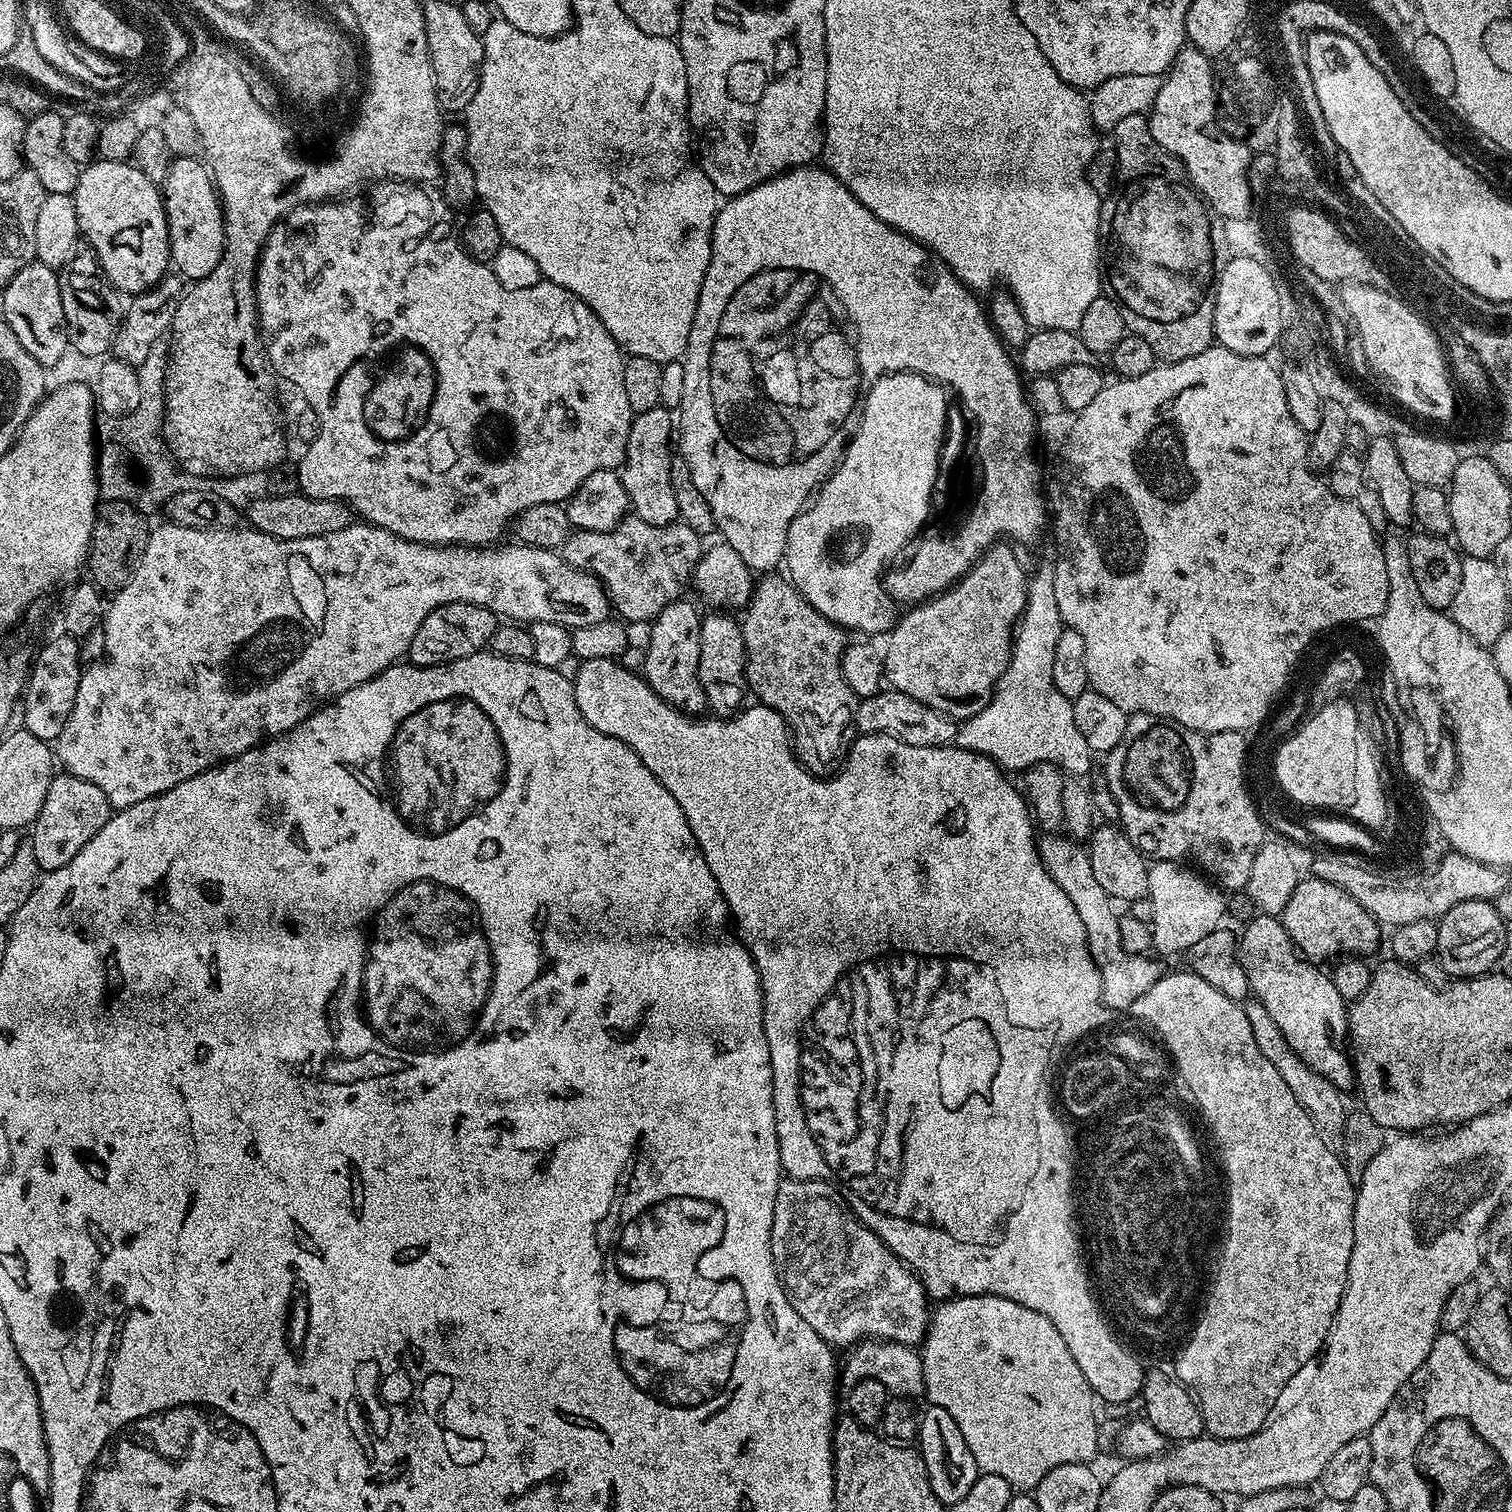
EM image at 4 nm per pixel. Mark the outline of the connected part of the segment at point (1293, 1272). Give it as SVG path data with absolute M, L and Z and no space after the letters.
M1191 970L1183 971L1184 972L1172 972L1169 976L1168 973L1161 975L1160 979L1154 982L1154 986L1150 986L1150 990L1146 990L1146 994L1142 994L1142 998L1138 998L1132 1003L1130 1012L1131 1015L1136 1015L1133 1017L1135 1017L1137 1021L1143 1022L1153 1033L1155 1033L1158 1037L1159 1043L1166 1049L1171 1063L1174 1065L1175 1071L1178 1073L1179 1079L1180 1076L1184 1079L1184 1084L1188 1087L1189 1094L1196 1099L1196 1104L1200 1107L1200 1112L1204 1115L1204 1120L1208 1123L1208 1128L1212 1131L1213 1138L1216 1139L1216 1148L1220 1151L1220 1164L1224 1167L1224 1171L1222 1172L1223 1183L1225 1184L1229 1182L1229 1180L1232 1180L1232 1236L1228 1236L1228 1252L1224 1252L1224 1268L1220 1268L1220 1280L1216 1280L1216 1292L1212 1292L1212 1304L1208 1304L1208 1316L1204 1316L1204 1324L1200 1324L1200 1332L1196 1332L1196 1340L1192 1340L1192 1344L1184 1340L1182 1347L1180 1348L1181 1352L1176 1356L1176 1376L1180 1379L1177 1381L1179 1381L1183 1387L1187 1388L1188 1391L1196 1397L1196 1403L1200 1405L1200 1413L1204 1419L1205 1433L1217 1440L1237 1440L1238 1438L1252 1436L1268 1423L1270 1417L1273 1415L1274 1409L1272 1409L1272 1407L1275 1406L1276 1399L1280 1396L1280 1391L1291 1382L1292 1376L1298 1375L1299 1372L1303 1370L1304 1364L1310 1363L1312 1359L1315 1361L1318 1353L1325 1347L1328 1339L1328 1331L1332 1325L1332 1318L1338 1310L1340 1299L1344 1293L1344 1287L1348 1281L1350 1254L1352 1253L1352 1247L1354 1246L1354 1210L1356 1209L1357 1185L1348 1177L1348 1171L1345 1170L1344 1162L1340 1159L1339 1155L1328 1150L1325 1143L1318 1138L1310 1114L1299 1104L1298 1099L1296 1099L1294 1094L1290 1092L1289 1087L1286 1086L1286 1083L1284 1083L1281 1075L1278 1074L1274 1066L1263 1057L1261 1050L1258 1048L1258 1045L1254 1040L1254 1032L1250 1028L1250 1022L1247 1021L1245 1009L1241 1007L1237 1001L1226 998L1226 994L1222 994L1222 990L1214 990L1214 986L1210 986L1210 982L1206 982L1206 978L1198 978L1198 974L1194 974Z

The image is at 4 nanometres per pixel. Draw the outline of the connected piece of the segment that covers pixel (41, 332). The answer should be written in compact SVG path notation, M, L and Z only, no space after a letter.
M31 264L9 286L6 299L8 308L6 314L10 318L10 330L26 346L26 351L40 364L51 366L56 364L64 355L69 355L70 345L66 325L70 318L66 318L66 294L62 290L60 272L49 264Z

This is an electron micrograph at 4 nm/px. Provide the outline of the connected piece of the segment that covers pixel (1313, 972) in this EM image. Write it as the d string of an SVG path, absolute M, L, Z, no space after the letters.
M1256 914L1253 917L1253 920L1245 926L1244 933L1241 931L1238 936L1240 965L1242 970L1246 970L1251 995L1260 1000L1283 1037L1286 1038L1286 1042L1306 1066L1328 1079L1339 1090L1346 1090L1348 1087L1351 1089L1354 1084L1354 1069L1348 1049L1349 1005L1342 998L1342 994L1338 994L1331 975L1325 969L1324 972L1320 969L1323 967L1317 966L1301 955L1277 917L1263 914Z

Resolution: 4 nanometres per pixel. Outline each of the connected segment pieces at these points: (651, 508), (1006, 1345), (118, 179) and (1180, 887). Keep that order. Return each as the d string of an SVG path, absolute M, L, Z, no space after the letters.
M664 406L635 413L630 426L630 434L626 438L624 462L618 472L635 519L650 522L654 526L677 523L678 501L674 498L674 486L670 486L670 470L673 459L673 413L671 416Z
M958 1296L945 1299L935 1305L931 1313L928 1330L922 1341L922 1370L924 1371L924 1396L928 1404L942 1406L958 1422L958 1430L962 1430L962 1438L966 1438L966 1446L970 1446L970 1454L974 1454L974 1462L981 1473L998 1474L998 1478L1006 1478L1006 1482L1016 1490L1034 1490L1054 1466L1067 1464L1088 1464L1098 1451L1098 1419L1092 1409L1094 1393L1086 1382L1082 1370L1078 1370L1078 1362L1074 1362L1074 1354L1062 1342L1062 1334L1054 1330L1054 1322L1041 1312L1030 1310L1018 1302L1010 1302L1001 1296Z
M95 156L76 170L76 181L71 190L74 198L74 210L78 210L80 235L86 241L100 262L102 275L113 290L129 301L148 296L149 293L163 287L168 275L176 264L176 255L172 249L172 219L169 216L168 198L165 189L153 182L147 174L142 174L131 159L119 160L109 156Z
M1172 860L1155 861L1149 865L1148 869L1148 894L1147 897L1152 902L1153 918L1152 941L1156 950L1172 954L1174 952L1185 953L1188 948L1204 938L1206 934L1213 932L1221 925L1221 920L1226 904L1222 895L1223 891L1214 885L1209 879L1200 875L1193 869L1186 869L1185 865Z

